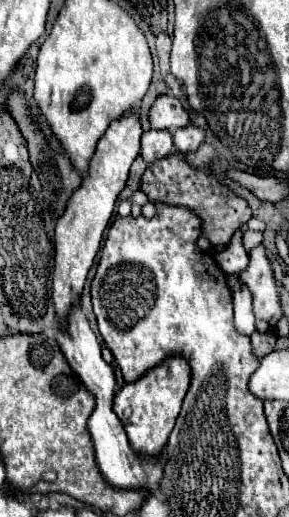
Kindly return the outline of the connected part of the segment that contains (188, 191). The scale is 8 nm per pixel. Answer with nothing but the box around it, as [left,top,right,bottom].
[140,150,252,246]

